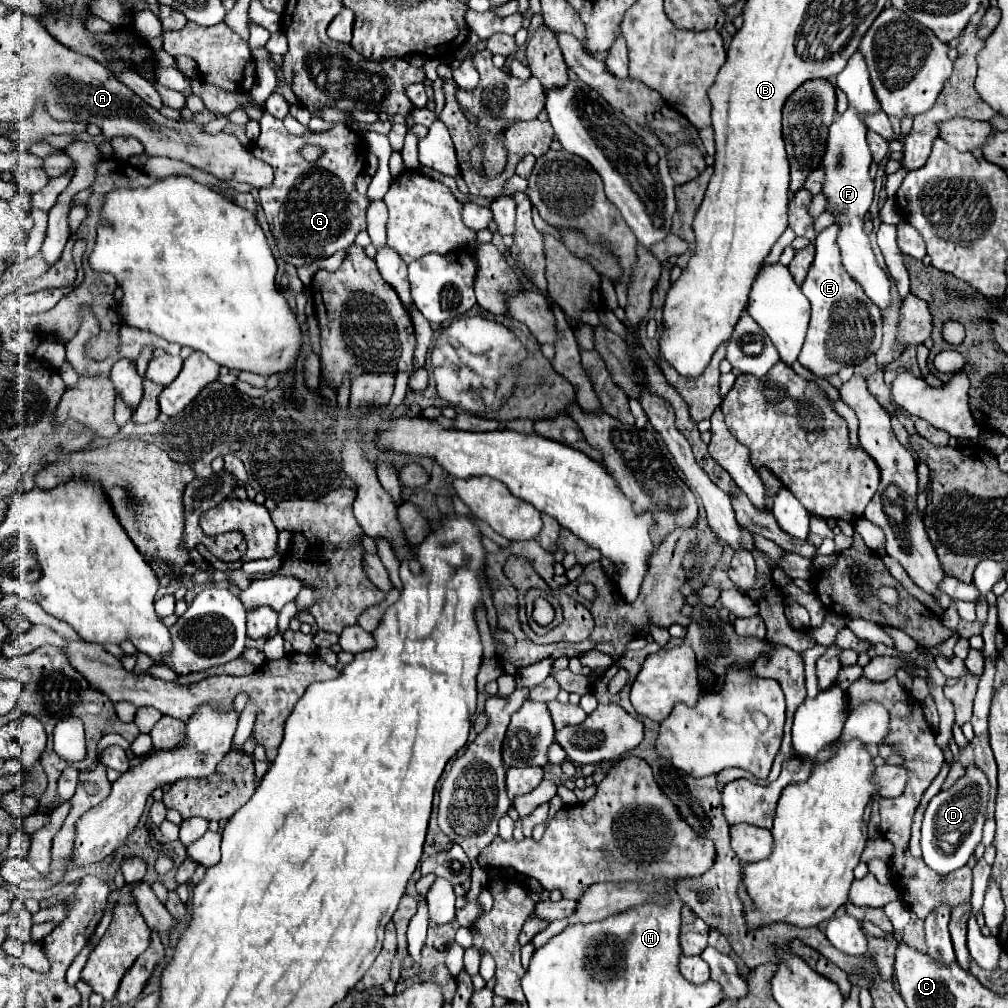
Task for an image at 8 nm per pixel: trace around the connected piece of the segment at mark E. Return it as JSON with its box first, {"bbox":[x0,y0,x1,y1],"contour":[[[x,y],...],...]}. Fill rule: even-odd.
{"bbox":[798,226,882,376],"contour":[[[830,226],[816,238],[816,258],[802,284],[802,292],[812,304],[812,320],[798,362],[812,370],[816,376],[830,376],[836,374],[842,366],[856,366],[864,362],[880,348],[882,340],[882,316],[878,308],[874,308],[870,298],[864,294],[864,290],[842,268],[836,236],[838,228]],[[830,346],[834,348],[832,352]],[[858,348],[862,350],[858,352]]]}

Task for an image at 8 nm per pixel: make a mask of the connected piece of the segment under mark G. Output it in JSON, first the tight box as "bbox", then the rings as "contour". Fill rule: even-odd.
{"bbox":[250,112,370,268],"contour":[[[264,112],[260,128],[260,138],[250,152],[274,168],[272,184],[260,188],[260,204],[266,212],[280,258],[300,268],[352,246],[356,234],[366,230],[366,210],[370,206],[370,200],[360,196],[354,186],[366,164],[364,140],[346,124],[338,124],[328,132],[296,138],[286,130],[282,120],[268,112]],[[310,144],[322,150],[316,162],[308,162],[300,154]]]}

